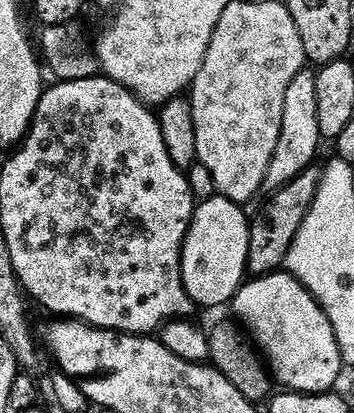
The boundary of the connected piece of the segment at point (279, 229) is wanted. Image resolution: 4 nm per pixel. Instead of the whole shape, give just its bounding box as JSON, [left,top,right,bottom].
[246,165,321,276]

